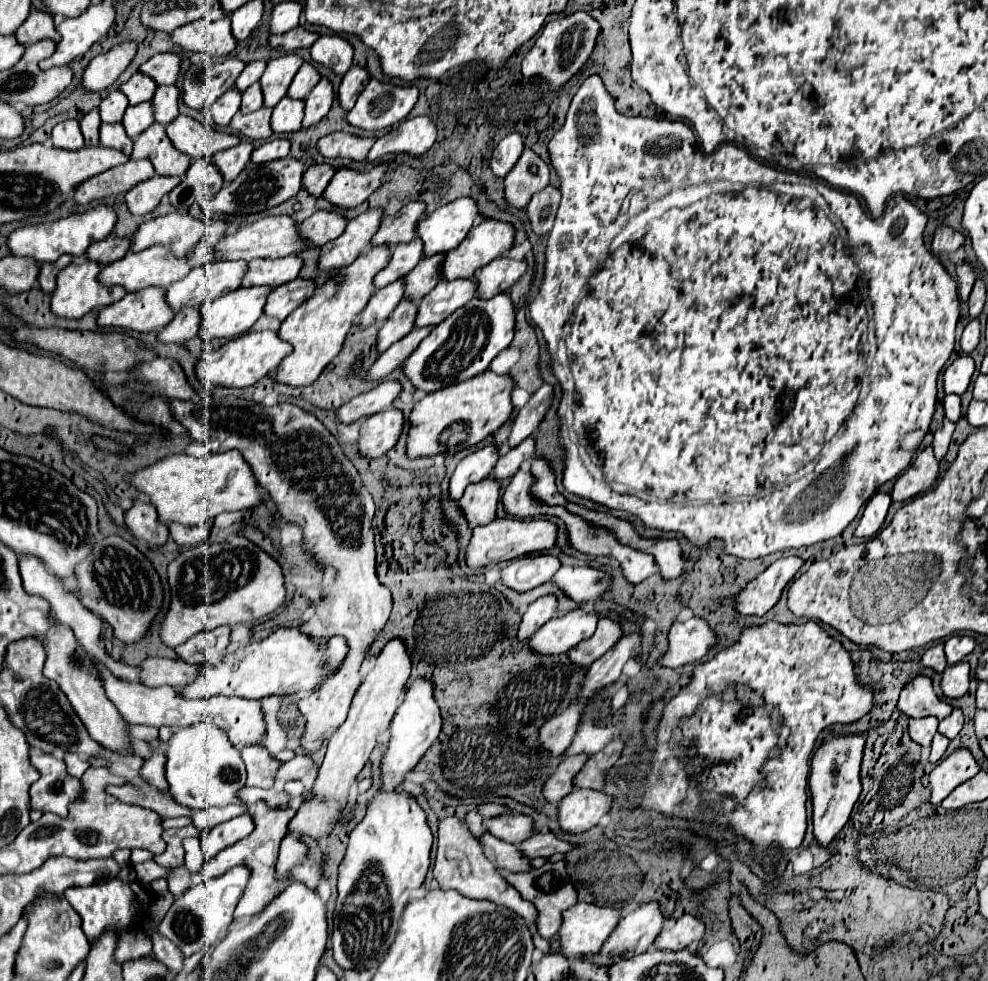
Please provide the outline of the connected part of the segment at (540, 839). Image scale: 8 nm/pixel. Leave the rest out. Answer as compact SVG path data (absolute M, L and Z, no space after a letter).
M546 832L546 834L536 834L532 836L530 840L526 840L522 846L518 848L524 848L524 852L528 852L528 856L532 858L538 858L538 856L552 856L554 852L570 852L576 848L574 842L566 842L566 840L560 840L554 832Z

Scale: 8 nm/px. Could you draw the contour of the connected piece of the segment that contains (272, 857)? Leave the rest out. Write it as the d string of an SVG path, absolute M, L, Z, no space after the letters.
M260 800L256 806L254 806L254 812L252 812L252 818L254 818L254 832L236 842L234 846L222 850L218 856L210 858L204 866L202 866L202 876L204 878L212 878L212 876L218 876L226 870L230 870L232 866L236 864L248 864L250 870L252 870L252 876L250 876L250 882L244 890L244 898L240 900L240 906L236 908L236 916L234 918L240 918L240 916L254 916L256 912L260 912L264 908L264 904L276 896L276 886L278 886L278 880L274 878L274 866L276 866L276 858L278 858L278 846L280 846L280 840L286 836L288 832L288 822L292 818L292 806L280 806L280 808L270 808L264 800Z

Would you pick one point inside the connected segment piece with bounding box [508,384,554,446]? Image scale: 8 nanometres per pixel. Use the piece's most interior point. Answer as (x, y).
(528, 419)

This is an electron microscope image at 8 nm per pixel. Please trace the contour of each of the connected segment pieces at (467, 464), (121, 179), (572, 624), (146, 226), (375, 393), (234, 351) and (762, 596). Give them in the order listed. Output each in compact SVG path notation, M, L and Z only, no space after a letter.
M496 440L462 458L450 478L450 498L460 500L470 482L488 478L498 460L500 460L500 444Z
M130 158L126 164L120 164L116 168L110 168L108 172L96 174L80 182L74 188L74 200L78 204L88 204L98 198L128 192L134 184L148 180L152 176L154 176L154 166L148 158L140 158L140 160Z
M576 608L572 612L560 614L548 620L532 638L530 646L542 654L562 654L574 648L580 640L590 638L596 630L598 614L596 610L586 612Z
M172 212L166 216L152 218L140 224L140 230L132 238L132 252L146 250L154 244L168 244L176 256L186 258L188 252L204 236L206 224L192 218L190 214Z
M384 380L378 386L374 386L372 390L362 392L362 394L354 396L350 402L346 402L344 406L340 406L338 416L344 424L358 422L360 418L366 418L380 410L392 408L392 402L398 398L400 392L402 392L402 384L398 380Z
M250 330L224 346L220 346L214 352L202 354L196 364L196 376L202 384L214 384L214 386L230 386L230 388L248 388L262 380L268 372L274 372L284 356L292 352L292 344L284 342L278 332L274 330Z
M786 556L770 564L756 580L752 580L738 596L738 612L764 616L780 598L786 584L804 564L798 556Z

